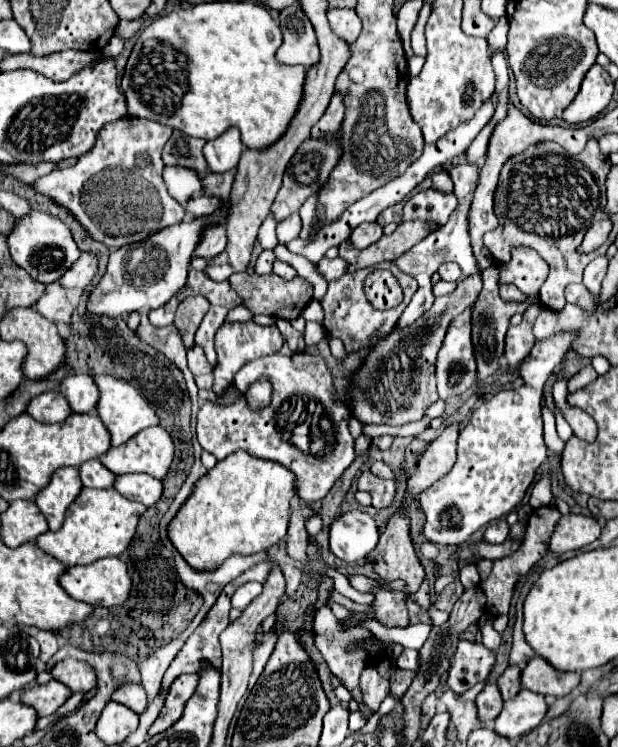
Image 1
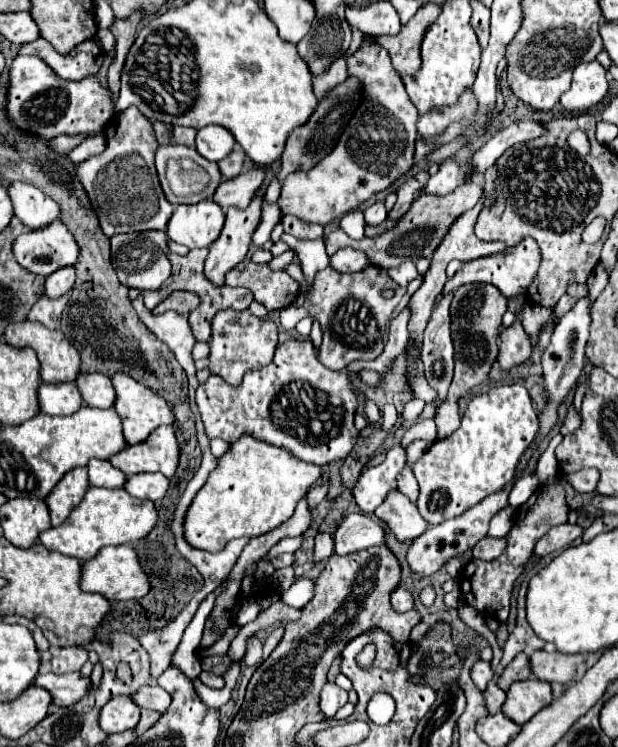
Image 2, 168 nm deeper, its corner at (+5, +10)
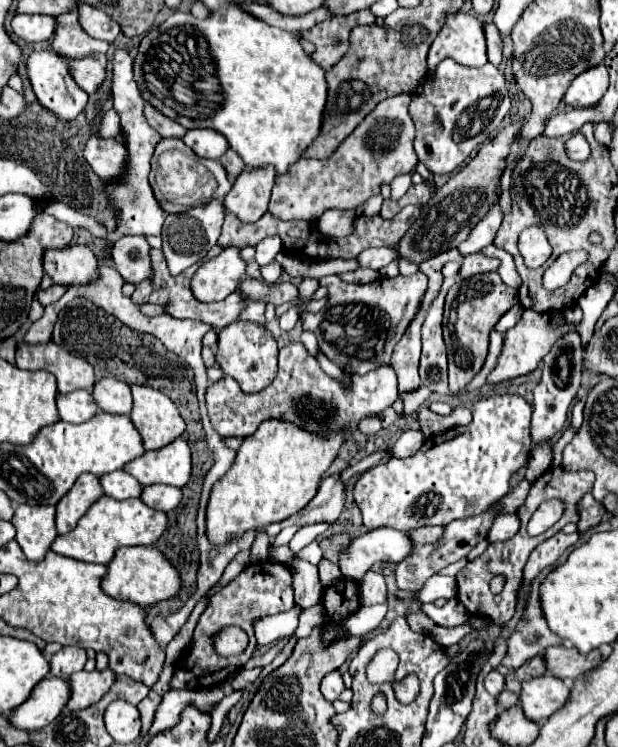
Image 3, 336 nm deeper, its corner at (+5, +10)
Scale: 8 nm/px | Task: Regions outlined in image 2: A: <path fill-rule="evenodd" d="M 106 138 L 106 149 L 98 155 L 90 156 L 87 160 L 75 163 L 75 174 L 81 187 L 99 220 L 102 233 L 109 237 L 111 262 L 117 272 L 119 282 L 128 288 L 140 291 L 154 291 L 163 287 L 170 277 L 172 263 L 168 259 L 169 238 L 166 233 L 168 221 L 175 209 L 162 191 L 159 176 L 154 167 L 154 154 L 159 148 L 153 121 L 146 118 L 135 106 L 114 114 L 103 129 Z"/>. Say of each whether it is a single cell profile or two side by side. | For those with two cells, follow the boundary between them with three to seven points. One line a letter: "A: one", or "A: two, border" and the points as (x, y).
A: two, border (165, 231), (162, 229), (148, 229), (137, 232), (117, 233), (109, 237)

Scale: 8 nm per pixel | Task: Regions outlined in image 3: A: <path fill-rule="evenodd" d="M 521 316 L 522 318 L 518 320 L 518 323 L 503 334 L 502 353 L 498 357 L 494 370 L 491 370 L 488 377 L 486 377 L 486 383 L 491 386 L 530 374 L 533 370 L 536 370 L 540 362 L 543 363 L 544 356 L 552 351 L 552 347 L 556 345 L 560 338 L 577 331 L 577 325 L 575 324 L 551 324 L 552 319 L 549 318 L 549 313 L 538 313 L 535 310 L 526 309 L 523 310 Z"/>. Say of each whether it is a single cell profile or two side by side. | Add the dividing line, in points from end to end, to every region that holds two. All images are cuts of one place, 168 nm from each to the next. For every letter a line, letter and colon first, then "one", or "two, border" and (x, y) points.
A: one

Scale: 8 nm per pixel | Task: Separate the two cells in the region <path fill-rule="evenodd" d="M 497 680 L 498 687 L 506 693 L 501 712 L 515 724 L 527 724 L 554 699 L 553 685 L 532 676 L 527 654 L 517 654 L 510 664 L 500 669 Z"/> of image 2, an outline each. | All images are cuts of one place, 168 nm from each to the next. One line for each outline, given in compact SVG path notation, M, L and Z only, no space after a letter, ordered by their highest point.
M519 653L516 655L510 664L500 669L498 675L498 687L508 691L513 682L526 680L532 676L532 671L529 666L529 655Z
M533 676L513 682L510 689L505 691L506 701L501 712L515 724L527 724L534 715L553 701L552 686L551 683Z

